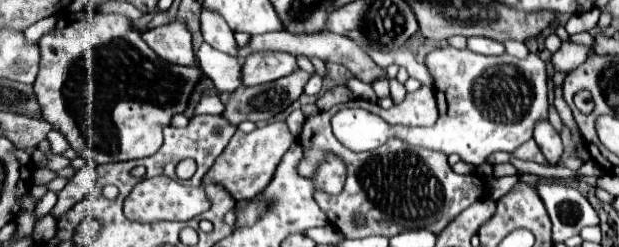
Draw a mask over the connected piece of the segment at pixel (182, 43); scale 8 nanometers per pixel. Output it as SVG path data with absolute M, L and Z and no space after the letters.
M171 19L171 23L165 23L161 27L149 29L143 33L143 39L147 45L169 63L177 65L193 65L193 43L191 43L191 31L187 29L187 23L183 19Z

